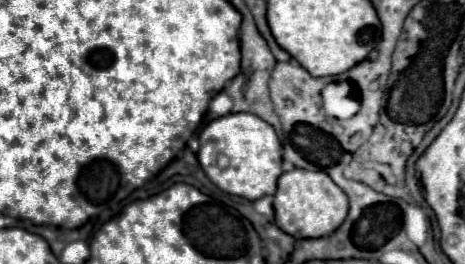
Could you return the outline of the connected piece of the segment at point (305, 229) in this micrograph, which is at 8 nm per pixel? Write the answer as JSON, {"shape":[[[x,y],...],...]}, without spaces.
{"shape":[[[294,168],[278,178],[274,210],[276,210],[276,226],[286,234],[294,238],[322,238],[342,226],[348,214],[348,198],[344,190],[336,186],[326,172]]]}

